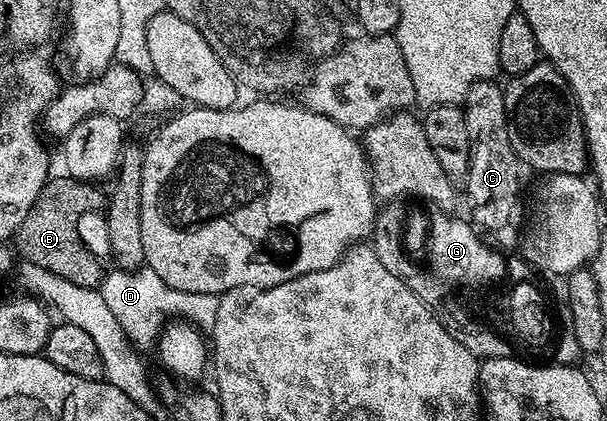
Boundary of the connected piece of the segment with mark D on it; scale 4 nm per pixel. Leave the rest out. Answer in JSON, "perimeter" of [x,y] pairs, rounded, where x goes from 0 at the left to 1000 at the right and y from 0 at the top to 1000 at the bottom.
{"perimeter":[[[247,634],[226,639],[188,637],[170,653],[163,679],[171,722],[185,739],[185,751],[198,762],[198,774],[216,812],[226,824],[250,822],[265,796],[275,760],[301,760],[336,789],[351,786],[362,703],[333,694],[297,694],[273,675]]]}

